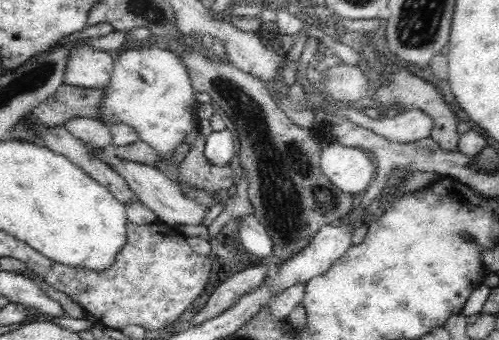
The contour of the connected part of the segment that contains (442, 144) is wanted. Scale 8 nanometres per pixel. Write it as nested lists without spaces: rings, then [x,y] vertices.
[[[405,67],[400,68],[402,71],[394,74],[392,83],[380,87],[374,91],[374,99],[378,103],[402,103],[404,110],[411,110],[412,108],[418,108],[426,114],[430,115],[430,118],[434,120],[434,127],[430,131],[430,138],[434,139],[435,145],[438,145],[439,149],[446,151],[454,151],[458,147],[458,141],[461,134],[456,130],[458,129],[458,116],[454,112],[446,101],[444,96],[436,89],[430,82],[420,78],[415,74],[412,74]]]

